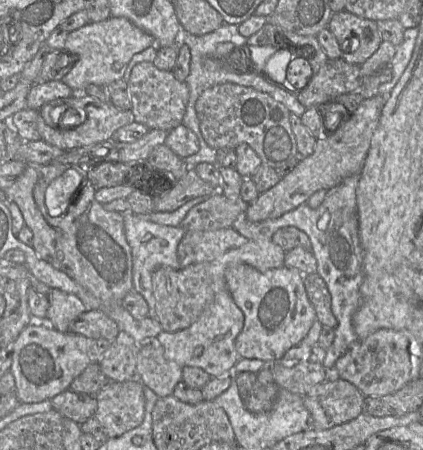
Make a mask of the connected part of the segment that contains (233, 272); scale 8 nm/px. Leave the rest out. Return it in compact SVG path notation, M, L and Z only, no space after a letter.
M238 263L230 265L224 276L232 299L244 314L243 328L235 339L239 358L278 362L291 347L300 343L316 320L304 287L304 275L297 269L284 265L261 272Z

